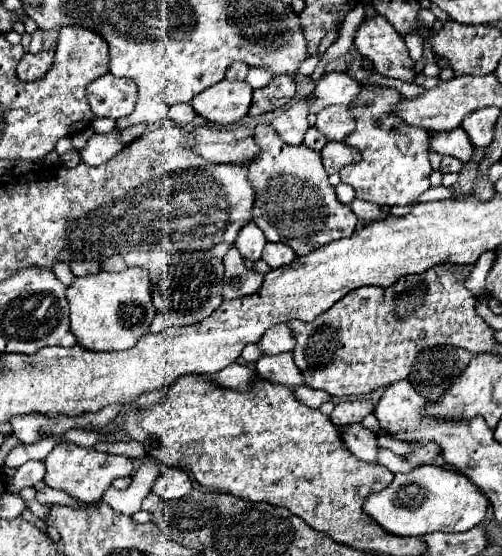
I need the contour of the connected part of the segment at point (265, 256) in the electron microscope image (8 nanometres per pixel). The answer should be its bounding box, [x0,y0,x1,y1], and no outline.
[262,242,296,270]

